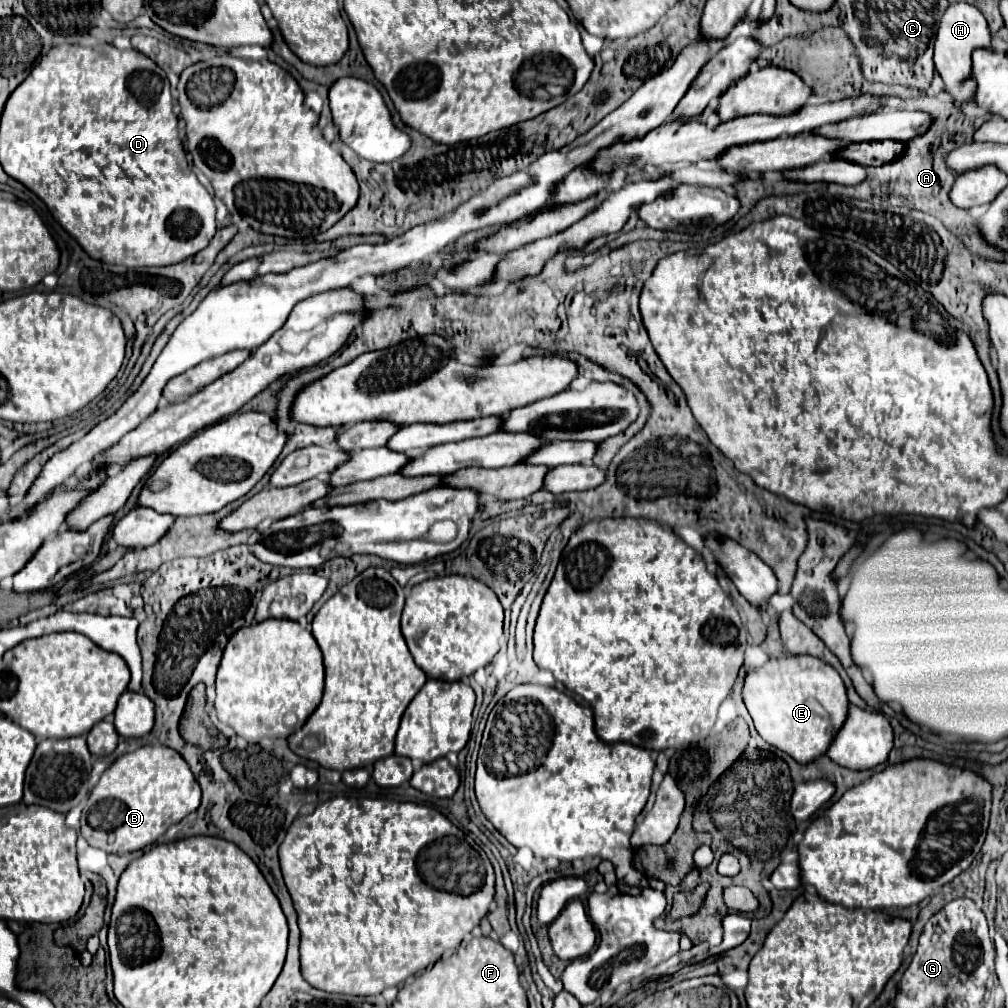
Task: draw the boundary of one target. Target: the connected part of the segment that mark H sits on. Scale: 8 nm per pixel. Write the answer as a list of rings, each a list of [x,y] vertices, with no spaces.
[[[952,3],[936,31],[936,47],[934,47],[934,65],[944,79],[946,91],[956,99],[956,101],[968,101],[970,91],[974,91],[974,85],[970,83],[970,55],[976,47],[992,47],[992,37],[988,31],[988,23],[984,15],[970,3]]]

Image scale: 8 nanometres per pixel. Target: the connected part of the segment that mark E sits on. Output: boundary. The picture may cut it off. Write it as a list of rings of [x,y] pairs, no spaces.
[[[812,655],[770,657],[760,667],[748,667],[742,695],[760,737],[798,763],[810,763],[824,755],[834,731],[846,719],[848,697],[842,677],[832,665]]]

